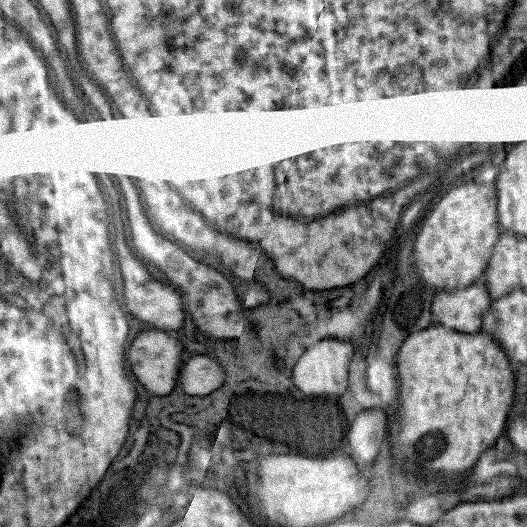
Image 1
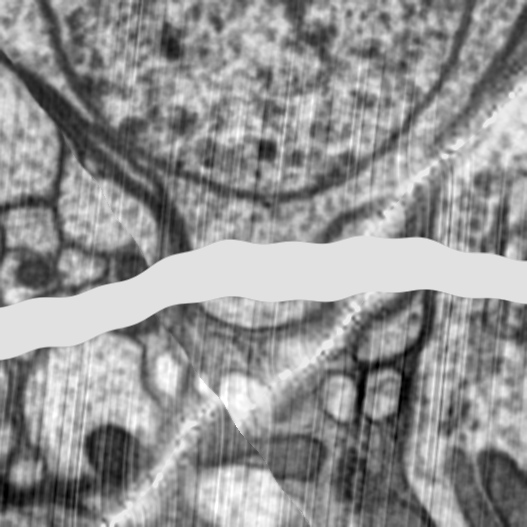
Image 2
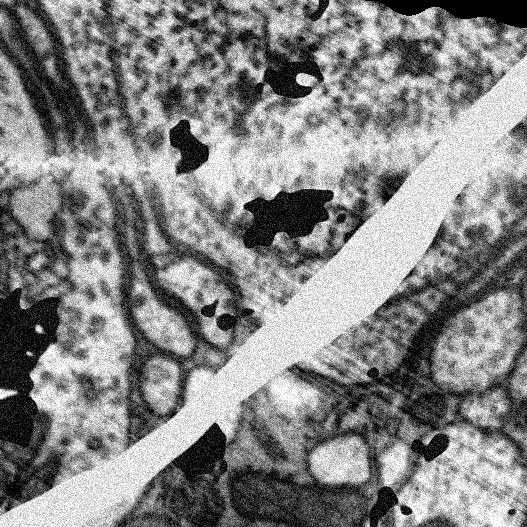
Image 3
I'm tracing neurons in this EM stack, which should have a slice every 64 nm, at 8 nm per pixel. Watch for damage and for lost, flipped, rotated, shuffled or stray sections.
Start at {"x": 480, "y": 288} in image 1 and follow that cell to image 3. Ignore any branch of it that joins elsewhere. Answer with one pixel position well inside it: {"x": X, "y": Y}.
{"x": 487, "y": 411}

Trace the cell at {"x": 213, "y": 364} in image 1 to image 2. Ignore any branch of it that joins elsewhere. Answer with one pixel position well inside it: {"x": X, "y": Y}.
{"x": 338, "y": 393}

